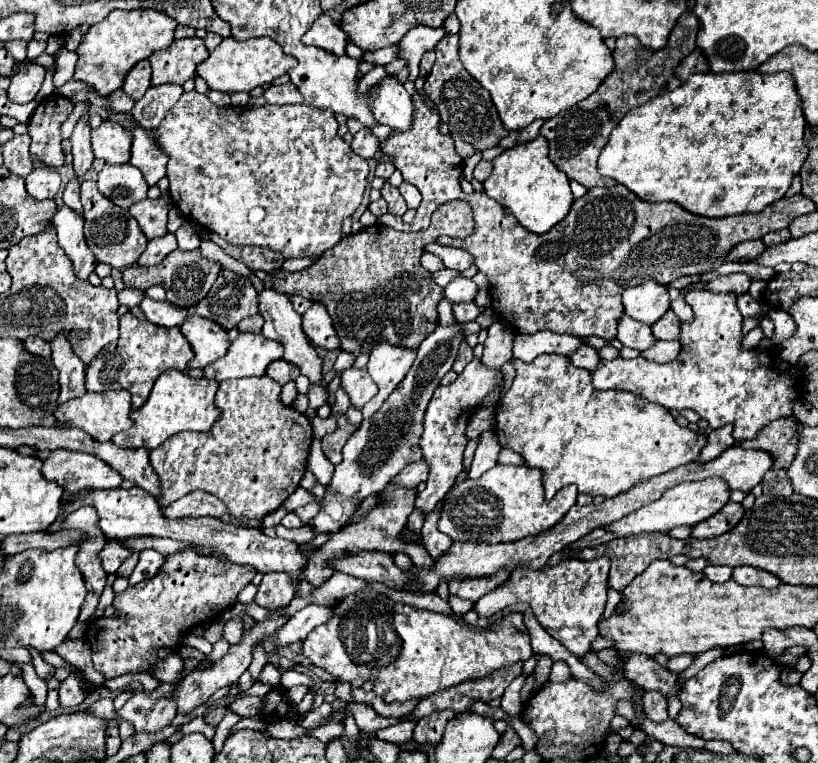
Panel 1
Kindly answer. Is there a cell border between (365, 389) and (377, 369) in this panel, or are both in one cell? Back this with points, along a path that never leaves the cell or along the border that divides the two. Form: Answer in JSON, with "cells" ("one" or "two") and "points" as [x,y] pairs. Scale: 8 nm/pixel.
{"cells":"two","points":[[362,410],[364,405],[378,393],[378,386],[368,375],[366,368]]}

